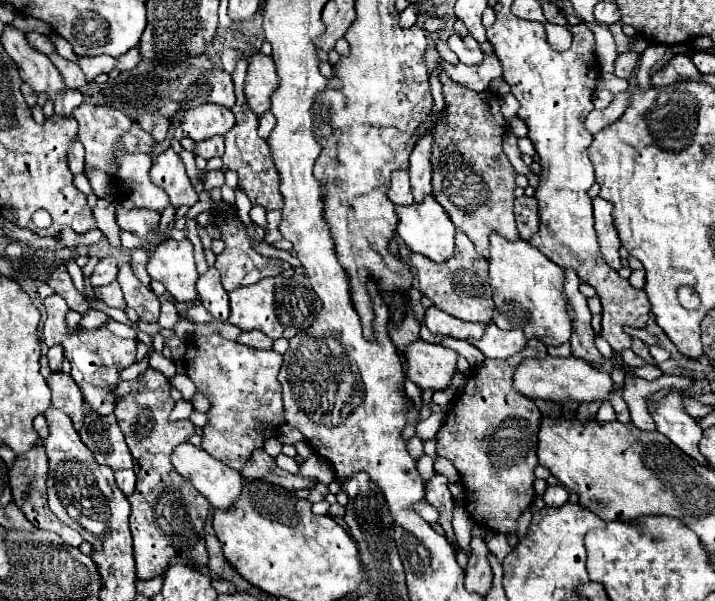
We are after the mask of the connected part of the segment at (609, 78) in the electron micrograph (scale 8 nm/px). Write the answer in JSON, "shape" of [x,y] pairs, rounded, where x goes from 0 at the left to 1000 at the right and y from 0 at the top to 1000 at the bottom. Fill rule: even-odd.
{"shape":[[[842,120],[842,123],[839,123],[836,143],[853,150],[856,156],[864,156],[864,153],[873,153],[873,150],[881,146],[878,133],[870,133],[870,130],[864,130],[864,126],[859,126],[859,123],[850,123],[850,120]]]}

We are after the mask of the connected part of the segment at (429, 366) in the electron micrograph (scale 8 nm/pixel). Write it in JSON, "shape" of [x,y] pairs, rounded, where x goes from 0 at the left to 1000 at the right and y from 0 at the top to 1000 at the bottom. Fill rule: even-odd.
{"shape":[[[582,566],[568,579],[568,626],[587,649],[624,649],[638,619],[638,599],[635,582]]]}

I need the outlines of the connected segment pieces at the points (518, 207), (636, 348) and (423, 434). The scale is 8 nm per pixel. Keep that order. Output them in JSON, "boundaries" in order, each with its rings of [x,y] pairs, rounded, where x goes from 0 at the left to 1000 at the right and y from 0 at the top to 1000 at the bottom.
{"boundaries":[[[[741,326],[722,329],[719,333],[719,359],[722,359],[722,376],[724,376],[730,399],[738,399],[744,389],[750,389],[750,383],[752,383],[750,329],[741,329]]],[[[884,562],[883,581],[888,589],[899,596],[906,606],[916,607],[916,601],[909,592],[908,577],[892,562]]],[[[604,686],[596,699],[590,699],[590,702],[582,709],[582,725],[585,725],[590,735],[604,732],[604,729],[610,725],[610,719],[615,715],[618,699],[621,699],[621,689],[618,689],[618,686]]]]}

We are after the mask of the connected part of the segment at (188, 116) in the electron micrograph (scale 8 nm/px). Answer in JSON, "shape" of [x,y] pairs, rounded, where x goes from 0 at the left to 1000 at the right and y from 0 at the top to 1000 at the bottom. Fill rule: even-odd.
{"shape":[[[285,173],[260,183],[252,213],[260,230],[280,236],[297,226],[313,226],[324,210],[327,210],[324,183],[305,173]]]}

